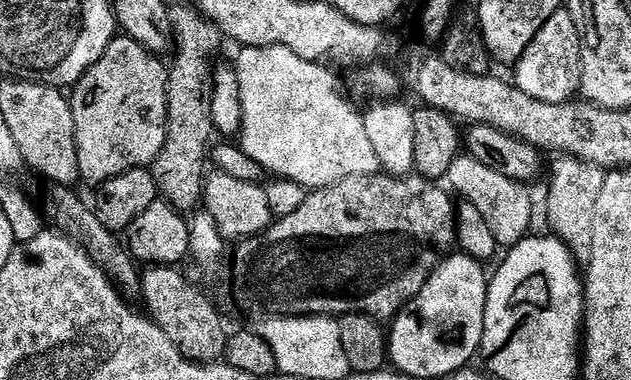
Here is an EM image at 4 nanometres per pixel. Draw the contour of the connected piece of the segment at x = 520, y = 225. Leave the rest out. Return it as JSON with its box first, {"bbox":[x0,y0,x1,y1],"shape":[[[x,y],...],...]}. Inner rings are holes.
{"bbox":[445,154,535,245],"shape":[[[460,154],[457,157],[447,171],[445,180],[456,193],[459,191],[463,195],[462,199],[466,203],[481,210],[481,218],[485,218],[489,230],[495,236],[496,245],[515,244],[523,235],[526,237],[532,231],[531,215],[534,214],[535,208],[531,205],[530,194],[523,189],[526,187],[520,181],[509,179],[504,172],[498,172],[490,164],[476,160],[470,154]]]}

